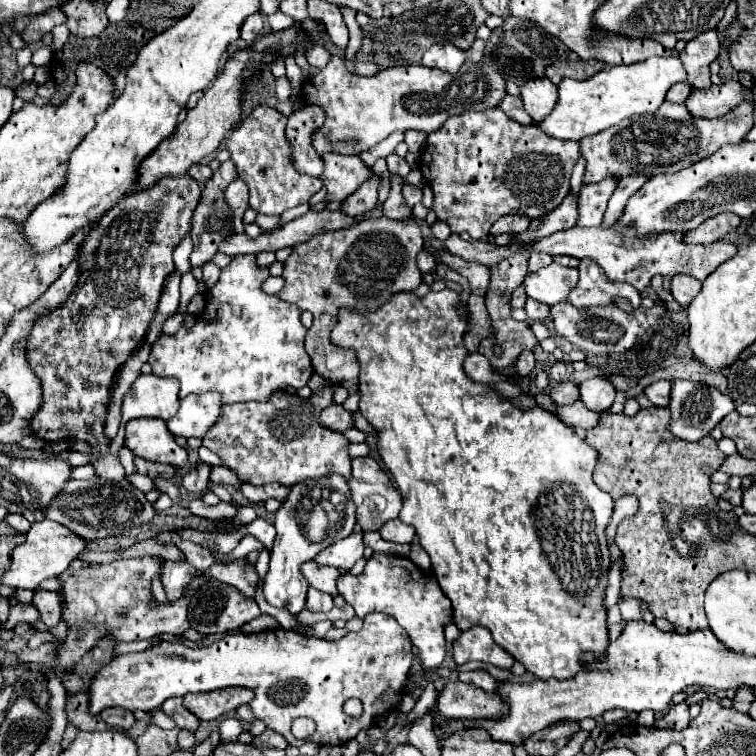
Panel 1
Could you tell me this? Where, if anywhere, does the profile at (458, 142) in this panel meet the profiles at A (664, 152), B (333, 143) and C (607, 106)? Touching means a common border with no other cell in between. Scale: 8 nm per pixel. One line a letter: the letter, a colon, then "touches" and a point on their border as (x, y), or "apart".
A: touches (580, 149)
B: touches (460, 113)
C: touches (553, 136)

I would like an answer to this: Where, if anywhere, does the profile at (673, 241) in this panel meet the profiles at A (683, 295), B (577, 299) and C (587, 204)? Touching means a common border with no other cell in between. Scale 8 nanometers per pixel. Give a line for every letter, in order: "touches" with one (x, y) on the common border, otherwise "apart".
A: touches (688, 274)
B: touches (608, 277)
C: touches (589, 226)

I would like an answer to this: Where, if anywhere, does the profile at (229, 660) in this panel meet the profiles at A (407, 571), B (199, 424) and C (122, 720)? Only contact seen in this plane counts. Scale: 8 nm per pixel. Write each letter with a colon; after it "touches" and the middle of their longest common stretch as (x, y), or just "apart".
A: touches (393, 619)
B: apart
C: touches (115, 707)

